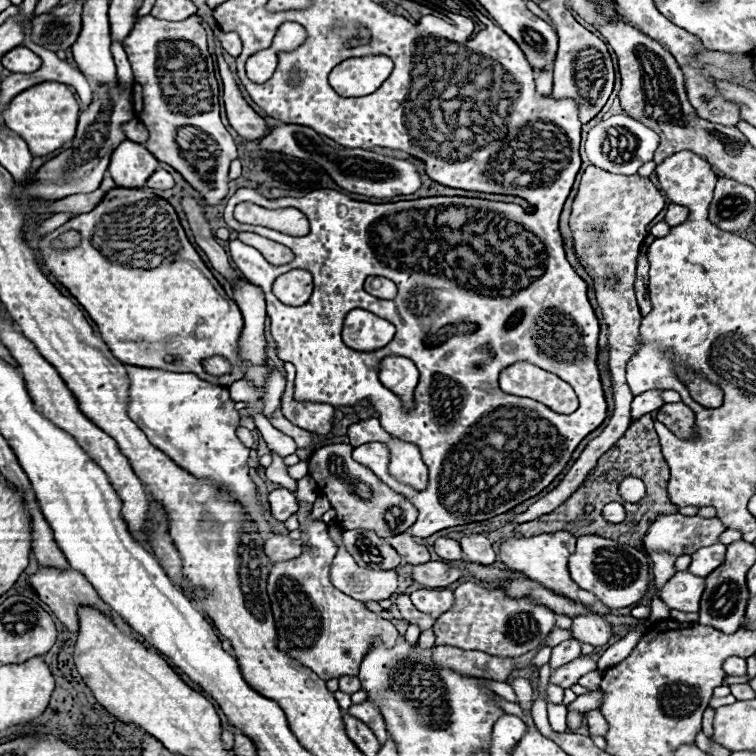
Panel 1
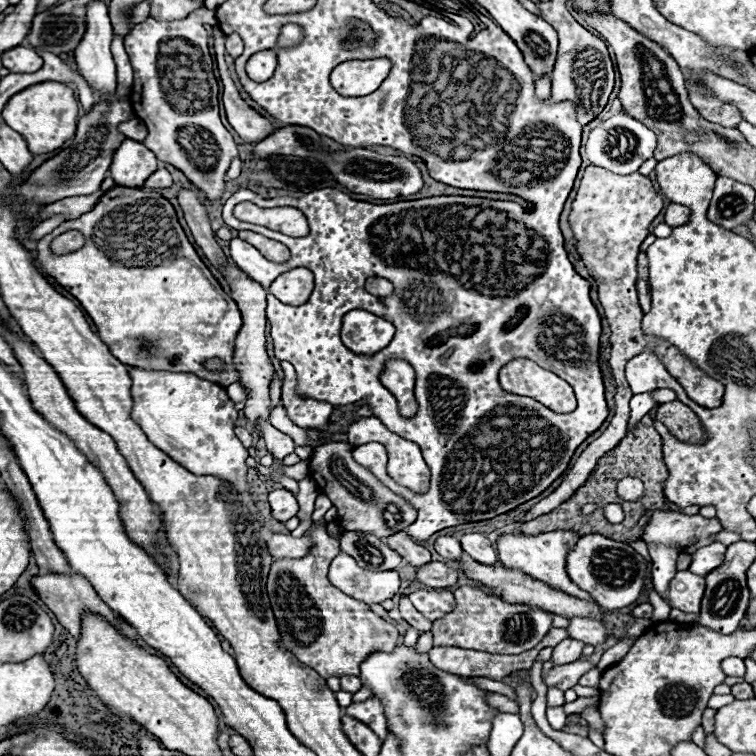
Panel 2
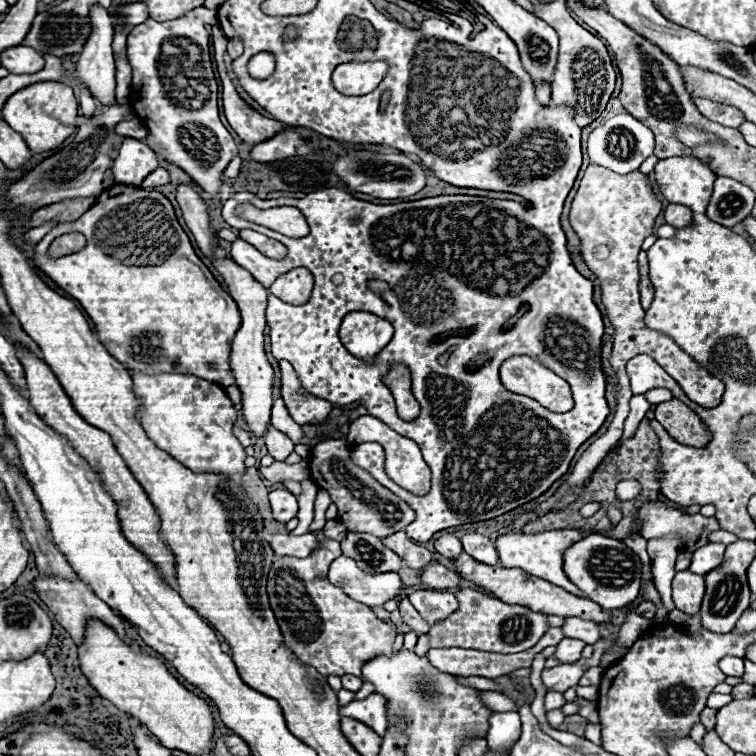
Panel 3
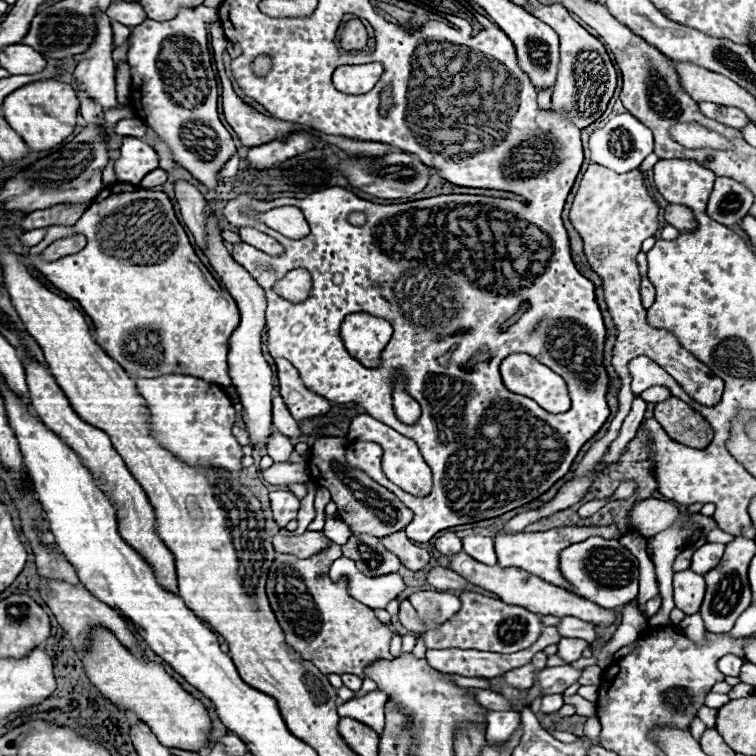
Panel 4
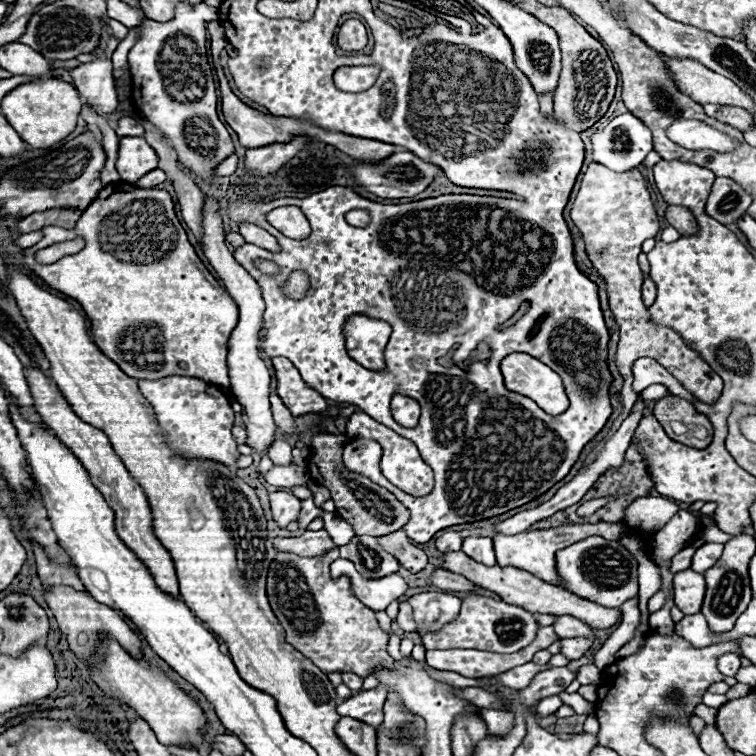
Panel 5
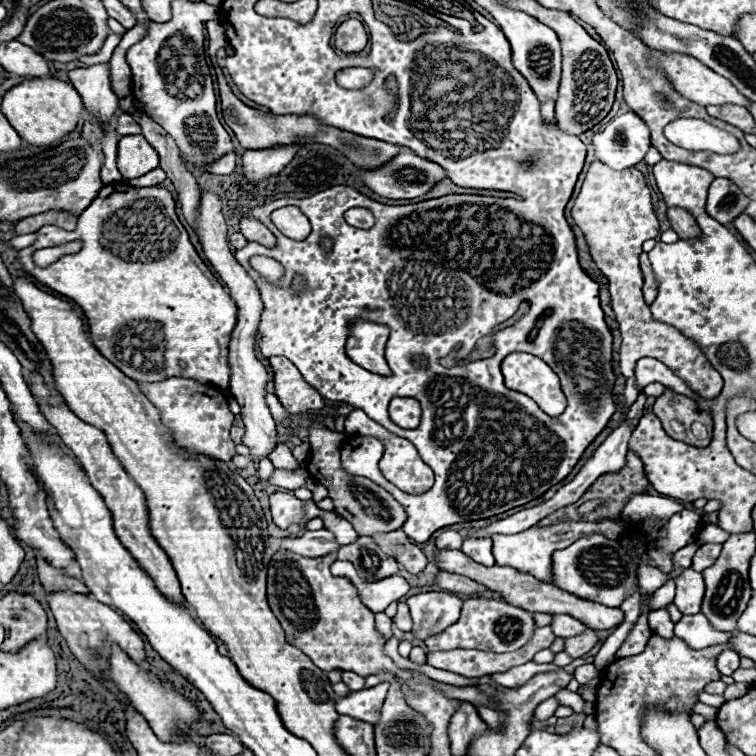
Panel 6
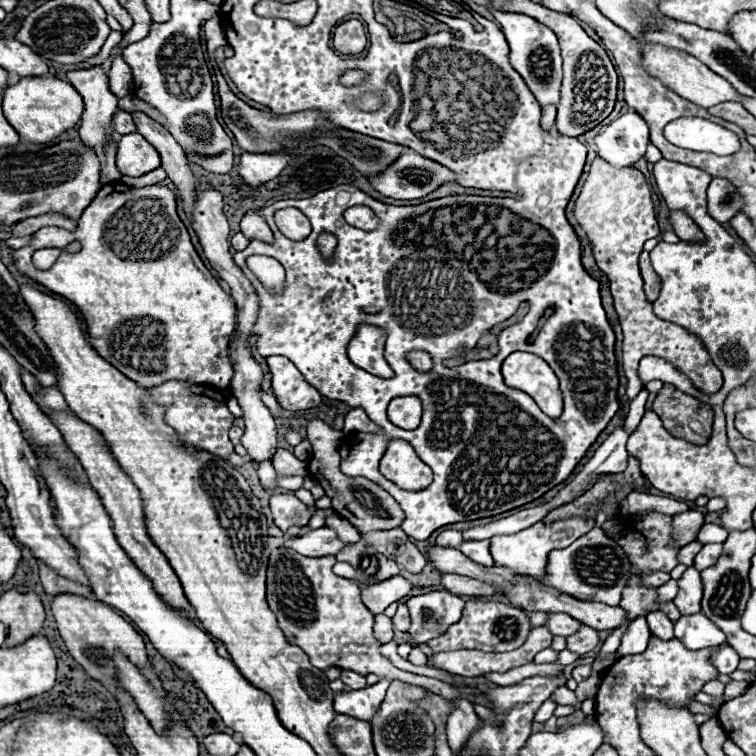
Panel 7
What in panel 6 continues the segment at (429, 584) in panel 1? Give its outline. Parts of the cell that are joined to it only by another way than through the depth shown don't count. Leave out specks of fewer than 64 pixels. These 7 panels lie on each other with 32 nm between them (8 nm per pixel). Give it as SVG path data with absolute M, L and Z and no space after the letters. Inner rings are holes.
M438 570L436 584L442 590L450 590L450 592L458 592L458 594L482 594L482 592L488 592L486 586L482 586L482 584L478 584L478 582L466 578L466 576L444 572L444 570Z

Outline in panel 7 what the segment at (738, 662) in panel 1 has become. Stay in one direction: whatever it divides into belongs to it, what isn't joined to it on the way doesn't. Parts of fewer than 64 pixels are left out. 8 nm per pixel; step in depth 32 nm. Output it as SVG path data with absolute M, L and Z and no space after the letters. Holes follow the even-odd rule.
M722 644L722 648L712 658L712 664L718 668L720 674L732 674L738 668L738 662L740 662L740 656L728 644Z

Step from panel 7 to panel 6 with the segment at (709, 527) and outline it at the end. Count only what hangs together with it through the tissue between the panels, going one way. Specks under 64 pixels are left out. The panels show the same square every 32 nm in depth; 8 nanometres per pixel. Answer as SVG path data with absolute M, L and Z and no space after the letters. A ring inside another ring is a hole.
M708 524L702 528L702 534L700 534L700 540L706 544L706 542L720 542L724 544L726 540L730 538L728 532L724 532L722 528L718 528L716 524Z

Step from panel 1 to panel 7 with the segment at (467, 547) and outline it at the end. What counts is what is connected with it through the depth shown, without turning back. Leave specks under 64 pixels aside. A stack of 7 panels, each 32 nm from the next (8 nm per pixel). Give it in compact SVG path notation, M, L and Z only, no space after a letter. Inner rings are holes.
M468 540L460 546L460 550L470 556L470 560L482 564L482 566L494 566L492 554L490 554L490 540Z

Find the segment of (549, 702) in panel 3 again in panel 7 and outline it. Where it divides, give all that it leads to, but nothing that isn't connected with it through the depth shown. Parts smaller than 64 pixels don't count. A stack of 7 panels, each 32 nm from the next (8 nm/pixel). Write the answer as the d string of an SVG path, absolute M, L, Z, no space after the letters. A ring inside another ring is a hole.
M548 698L548 700L546 700L546 702L542 702L542 706L538 708L538 712L536 712L536 718L534 718L534 720L536 720L536 722L546 722L546 720L554 714L556 706L558 706L558 704L556 704L554 700L550 700L550 698Z

